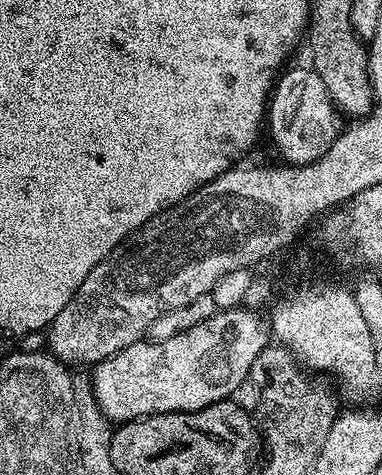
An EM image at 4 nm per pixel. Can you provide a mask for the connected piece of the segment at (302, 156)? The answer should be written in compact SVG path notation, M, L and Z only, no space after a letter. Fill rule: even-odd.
M310 67L287 68L278 76L266 109L266 123L275 147L289 166L309 165L324 157L338 135L335 108L322 77Z

